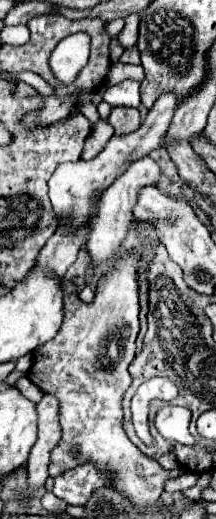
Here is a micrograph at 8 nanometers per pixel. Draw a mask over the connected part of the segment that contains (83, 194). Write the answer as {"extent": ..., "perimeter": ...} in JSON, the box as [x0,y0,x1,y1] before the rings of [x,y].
{"extent":[48,92,180,232],"perimeter":[[[162,92],[160,98],[154,102],[154,106],[148,110],[142,128],[138,128],[132,134],[126,136],[112,136],[112,140],[108,142],[108,146],[92,160],[78,160],[78,162],[66,162],[60,164],[56,168],[56,172],[52,174],[52,178],[48,180],[48,188],[50,188],[50,202],[54,208],[54,218],[58,220],[58,224],[66,230],[66,232],[76,232],[88,218],[92,206],[94,206],[94,198],[100,196],[106,188],[110,188],[110,184],[114,184],[114,180],[138,158],[148,156],[148,152],[160,148],[162,138],[166,134],[166,128],[170,126],[170,120],[174,116],[174,108],[180,104],[178,96],[174,96],[174,92]]]}

